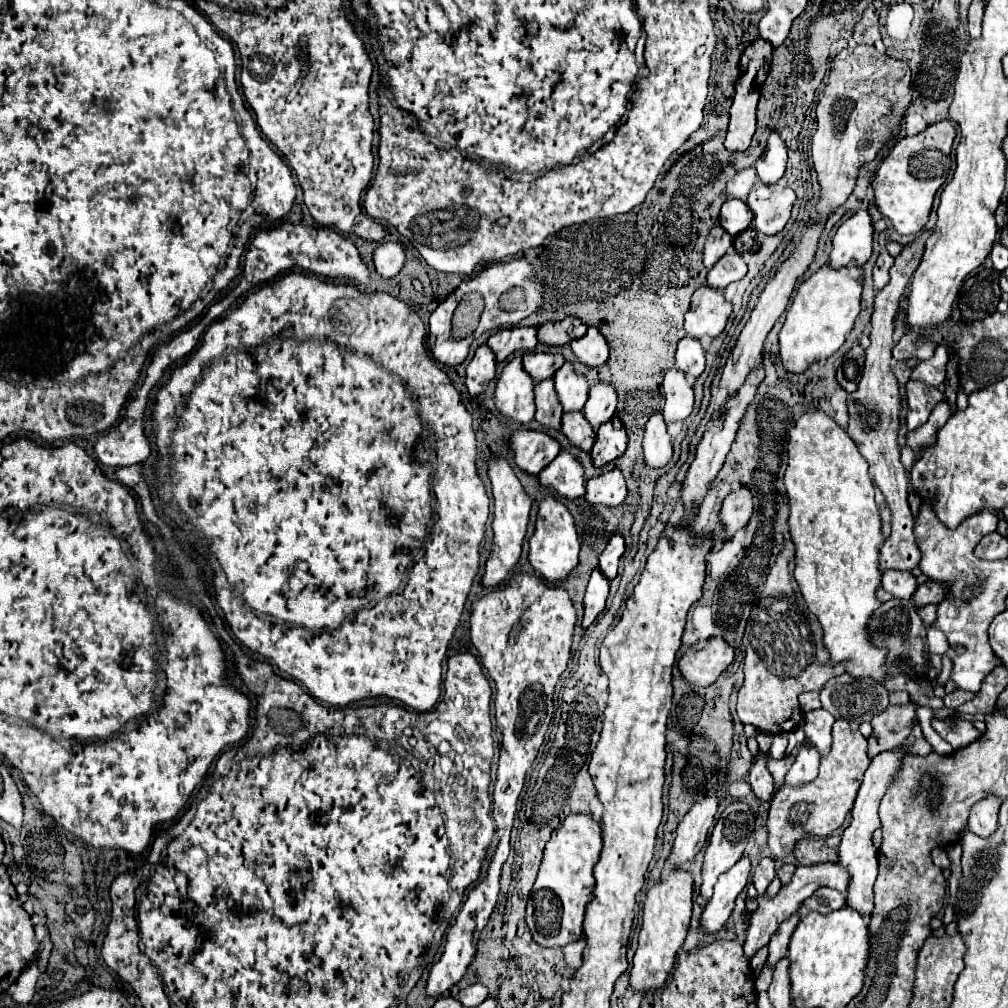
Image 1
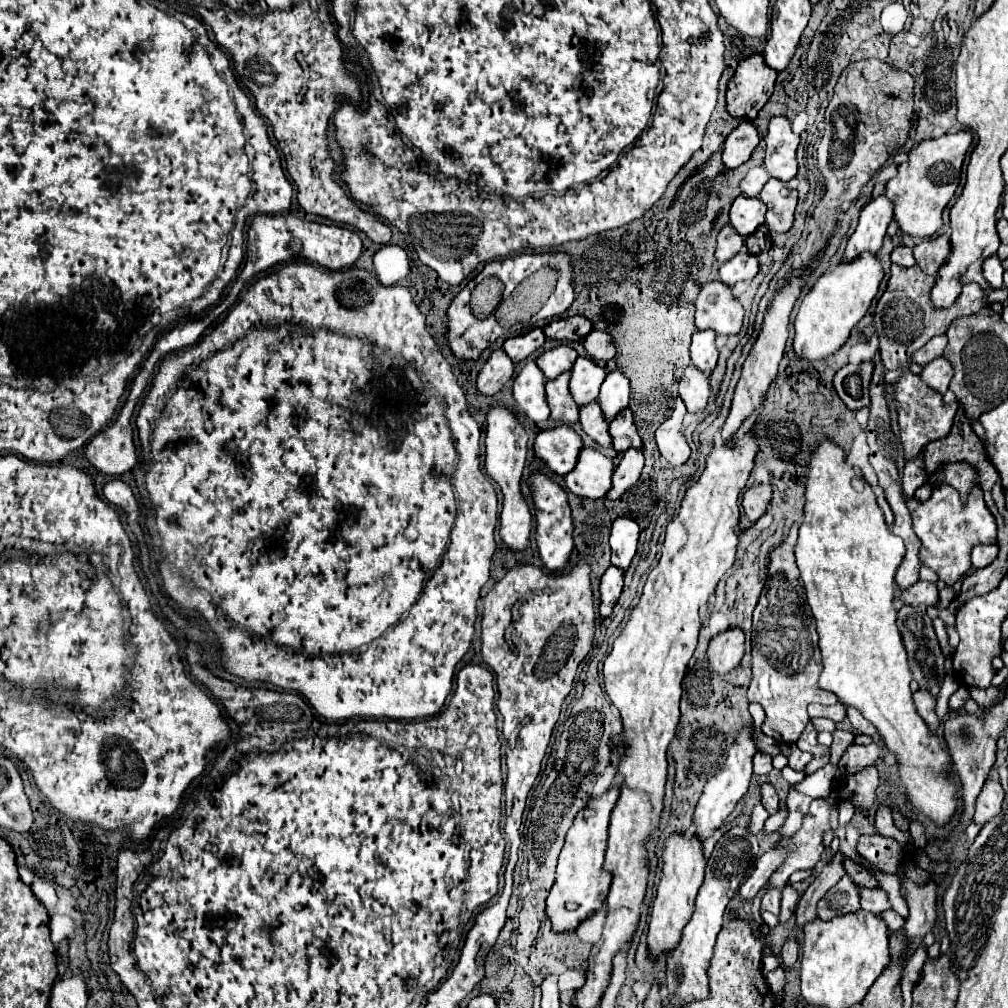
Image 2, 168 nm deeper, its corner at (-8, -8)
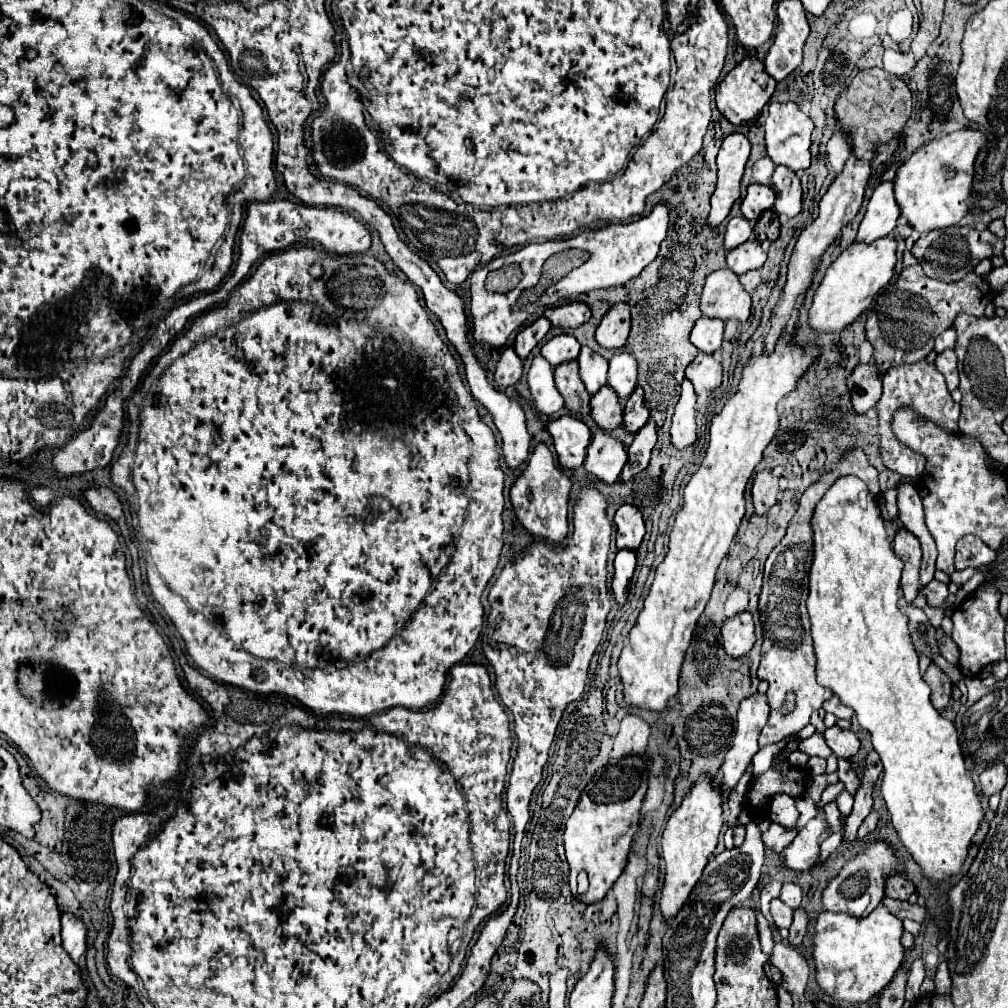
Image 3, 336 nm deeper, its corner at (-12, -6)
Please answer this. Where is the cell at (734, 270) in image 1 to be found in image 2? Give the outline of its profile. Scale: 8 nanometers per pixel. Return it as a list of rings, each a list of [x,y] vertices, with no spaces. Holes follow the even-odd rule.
[[[742,249],[738,255],[734,255],[730,261],[726,261],[720,267],[720,279],[726,285],[734,285],[738,281],[746,281],[746,279],[754,279],[758,273],[758,257],[748,253],[746,249]]]

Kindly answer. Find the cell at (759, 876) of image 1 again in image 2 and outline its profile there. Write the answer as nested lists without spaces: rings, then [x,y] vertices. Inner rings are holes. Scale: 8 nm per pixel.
[[[778,889],[766,891],[766,895],[762,897],[762,909],[778,915],[778,911],[780,911],[780,891]]]

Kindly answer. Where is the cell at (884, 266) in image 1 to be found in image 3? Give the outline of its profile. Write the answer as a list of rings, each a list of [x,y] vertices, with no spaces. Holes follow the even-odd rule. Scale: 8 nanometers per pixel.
[[[918,263],[902,269],[898,281],[876,299],[874,309],[866,321],[866,335],[876,351],[874,363],[878,365],[880,373],[886,373],[894,365],[910,365],[922,361],[932,351],[934,339],[952,327],[956,315],[968,313],[982,317],[986,305],[992,299],[992,287],[986,283],[986,279],[972,271],[960,281],[942,283],[926,277]]]

